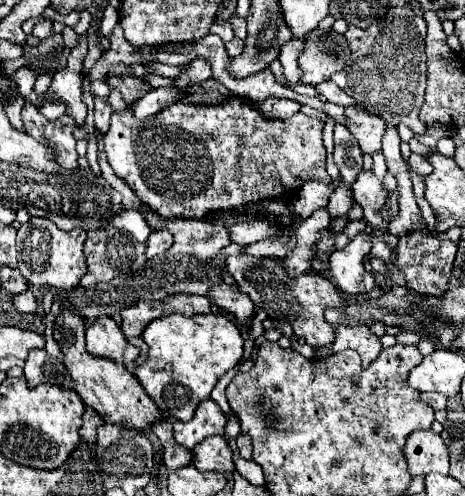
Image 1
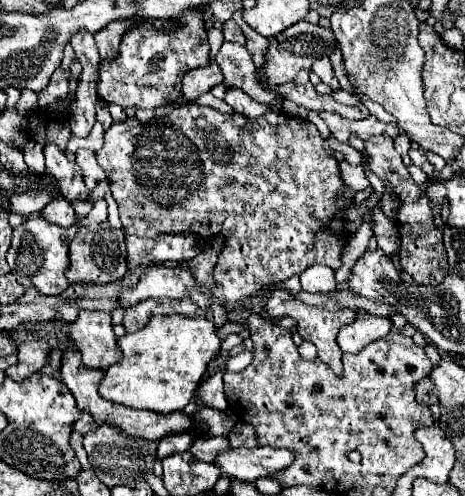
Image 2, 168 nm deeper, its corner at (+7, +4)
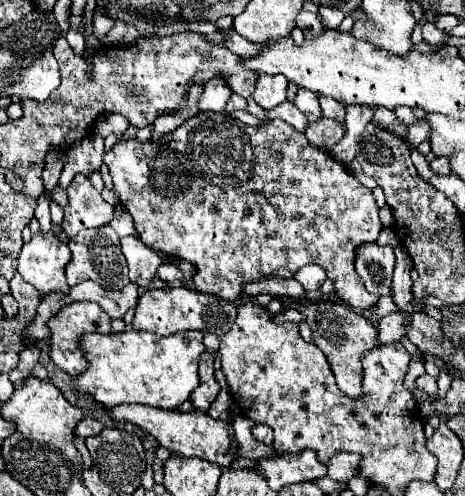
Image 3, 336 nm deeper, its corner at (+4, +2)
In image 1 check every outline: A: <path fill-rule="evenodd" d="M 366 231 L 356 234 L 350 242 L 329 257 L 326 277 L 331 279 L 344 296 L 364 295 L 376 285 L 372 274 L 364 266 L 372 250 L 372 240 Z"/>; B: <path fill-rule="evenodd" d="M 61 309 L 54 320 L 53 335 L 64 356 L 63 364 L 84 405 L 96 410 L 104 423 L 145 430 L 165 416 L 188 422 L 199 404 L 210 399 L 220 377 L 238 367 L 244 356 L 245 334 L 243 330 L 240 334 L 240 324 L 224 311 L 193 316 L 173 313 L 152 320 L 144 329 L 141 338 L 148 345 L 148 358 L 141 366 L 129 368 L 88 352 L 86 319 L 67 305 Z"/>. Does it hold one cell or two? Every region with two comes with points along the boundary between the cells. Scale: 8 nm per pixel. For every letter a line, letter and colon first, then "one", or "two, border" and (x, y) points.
A: one
B: two, border (132, 368), (133, 375), (145, 393), (165, 415)

